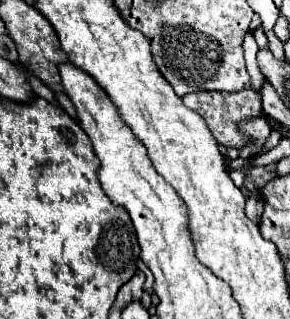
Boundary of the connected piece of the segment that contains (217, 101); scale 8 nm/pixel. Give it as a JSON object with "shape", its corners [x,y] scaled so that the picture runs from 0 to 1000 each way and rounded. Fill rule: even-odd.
{"shape":[[[862,276],[828,282],[828,288],[800,288],[800,295],[786,295],[786,288],[662,288],[662,295],[641,295],[628,307],[628,320],[634,320],[634,332],[648,332],[655,345],[683,351],[703,370],[724,414],[752,439],[752,451],[766,451],[779,464],[834,464],[834,458],[848,458],[862,445],[862,433],[828,414],[821,389],[834,376],[855,376],[855,370],[910,364],[897,295],[862,282]]]}

